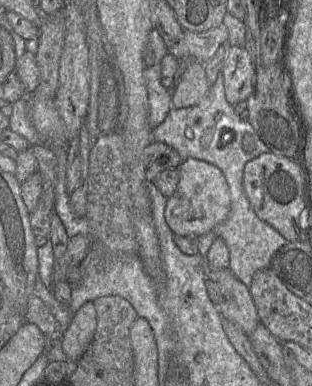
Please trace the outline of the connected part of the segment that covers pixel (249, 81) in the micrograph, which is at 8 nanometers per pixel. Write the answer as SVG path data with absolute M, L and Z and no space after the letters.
M230 46L221 68L226 100L233 107L246 101L255 85L255 68L244 47Z

